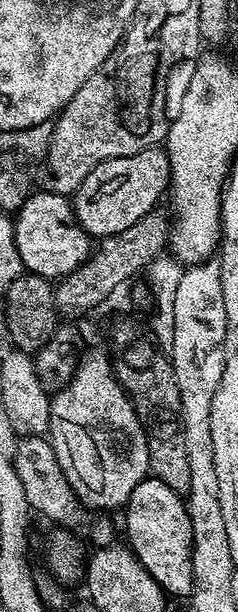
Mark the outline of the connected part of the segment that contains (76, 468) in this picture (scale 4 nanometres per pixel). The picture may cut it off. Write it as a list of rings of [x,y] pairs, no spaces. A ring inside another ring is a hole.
[[[86,350],[71,381],[50,398],[47,438],[77,498],[86,508],[102,507],[109,513],[112,507],[124,508],[135,485],[147,478],[149,458],[139,417],[121,388],[112,358],[105,355]]]

